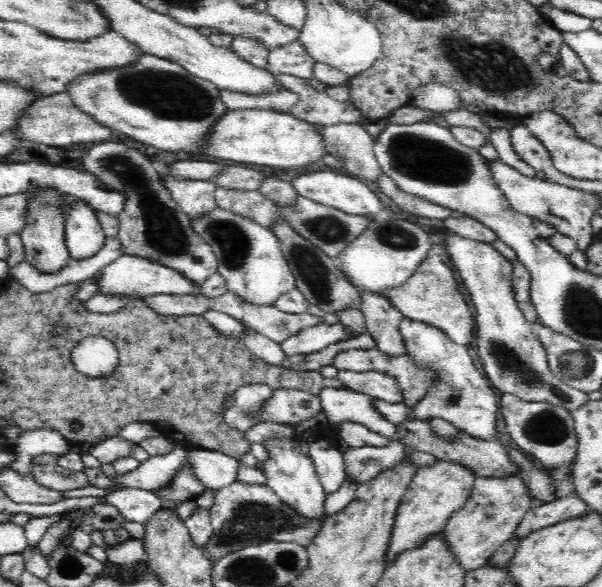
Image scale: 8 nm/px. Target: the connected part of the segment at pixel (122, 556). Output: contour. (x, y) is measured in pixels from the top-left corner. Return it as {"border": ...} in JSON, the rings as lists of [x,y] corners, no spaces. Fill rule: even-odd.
{"border":[[[95,529],[91,534],[91,540],[107,553],[109,561],[128,567],[129,570],[134,564],[146,558],[146,550],[141,539],[127,539],[118,545],[107,545],[102,531]]]}

